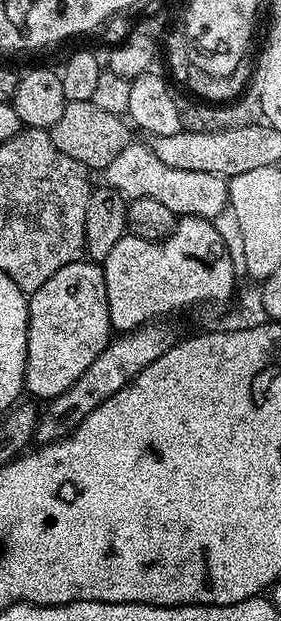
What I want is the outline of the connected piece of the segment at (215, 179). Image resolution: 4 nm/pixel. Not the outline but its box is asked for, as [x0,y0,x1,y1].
[104,143,229,218]

